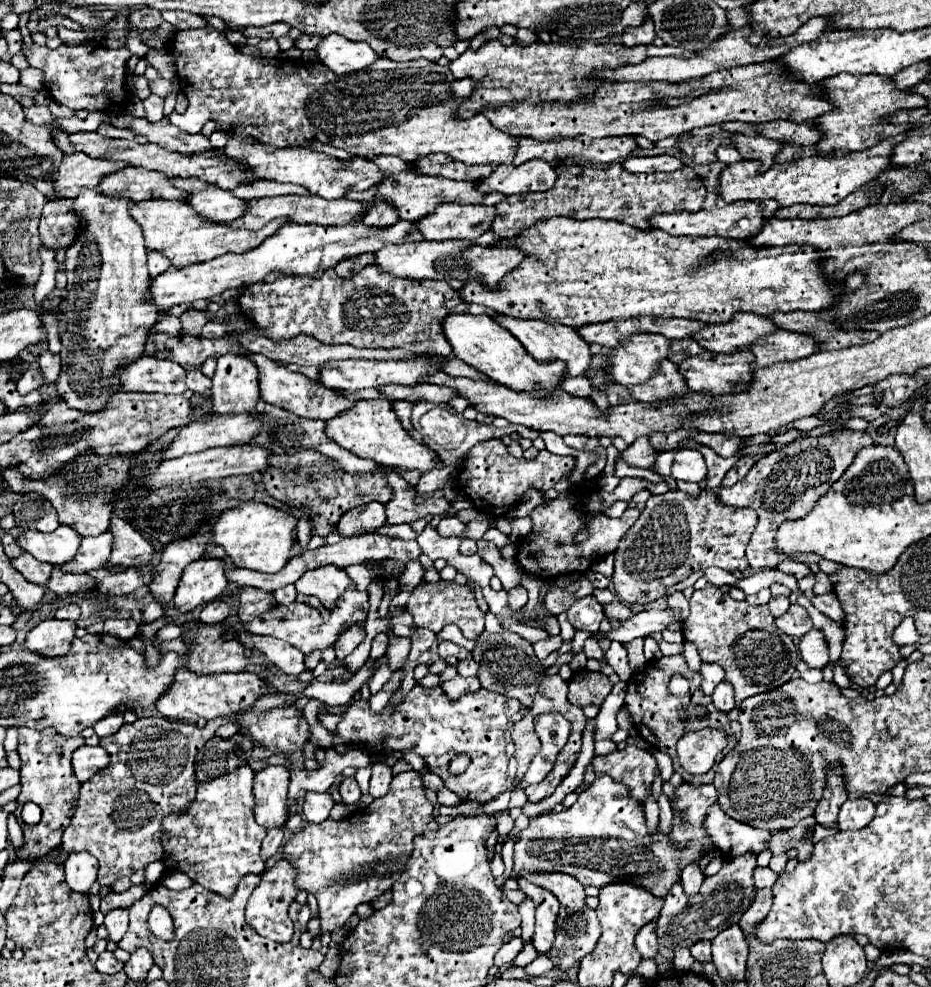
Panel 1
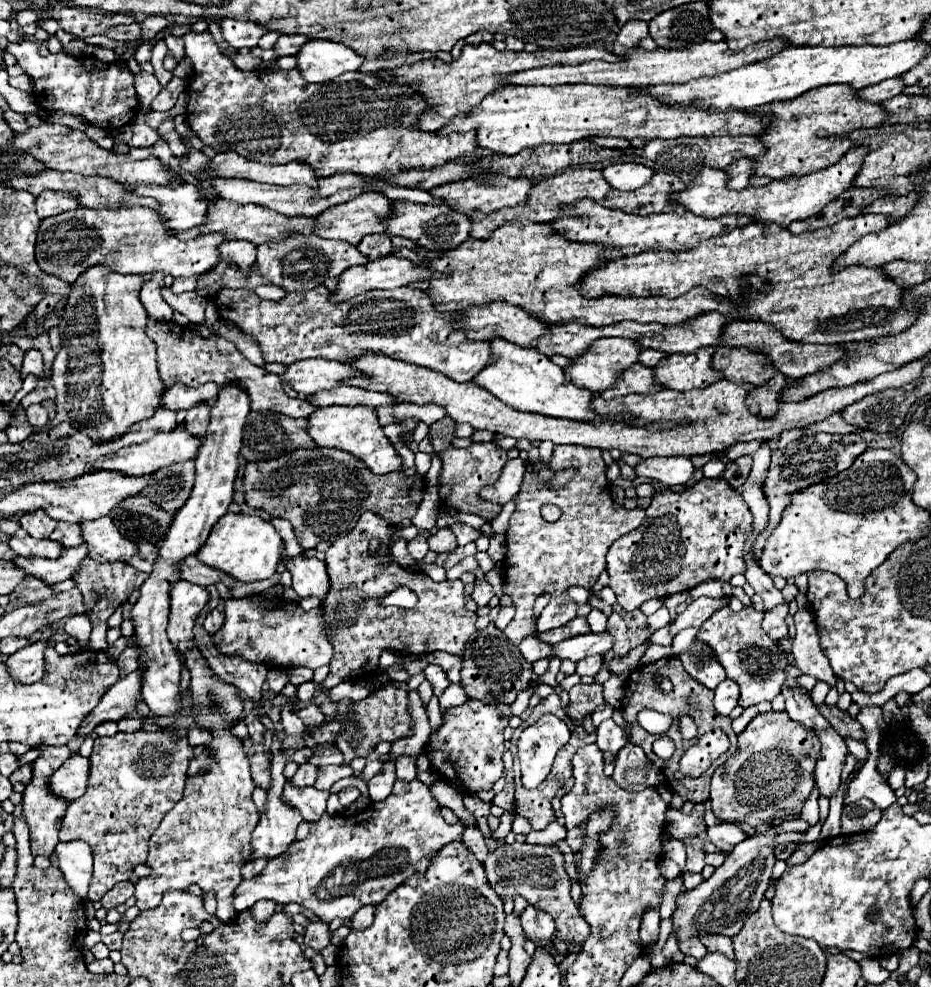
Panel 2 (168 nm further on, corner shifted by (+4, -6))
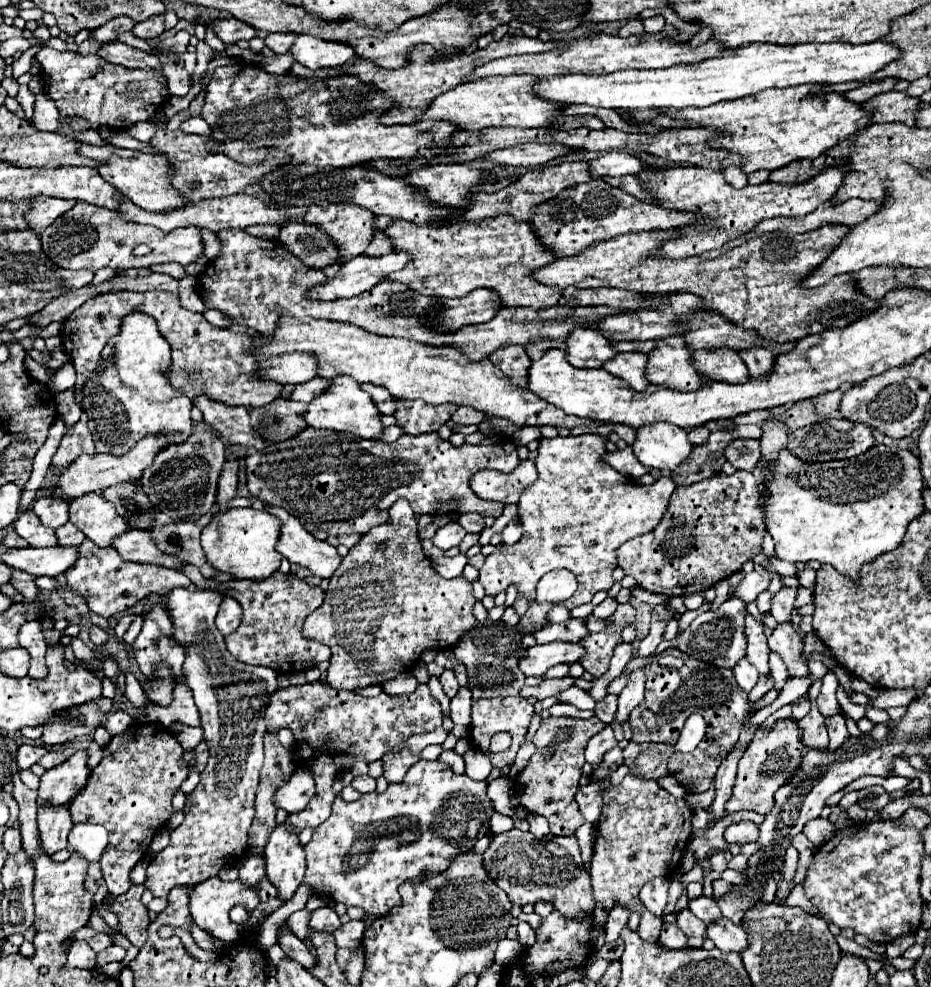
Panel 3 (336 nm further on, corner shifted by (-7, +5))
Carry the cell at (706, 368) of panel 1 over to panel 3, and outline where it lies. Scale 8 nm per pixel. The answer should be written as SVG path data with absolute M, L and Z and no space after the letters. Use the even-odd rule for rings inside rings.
M680 336L656 340L654 350L648 352L646 380L672 390L698 390L704 376L690 364L690 354Z

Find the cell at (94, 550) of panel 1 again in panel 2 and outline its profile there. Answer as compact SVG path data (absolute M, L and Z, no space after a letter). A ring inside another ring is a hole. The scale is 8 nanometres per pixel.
M83 543L79 547L65 549L65 553L55 561L17 557L13 563L17 567L23 567L23 571L27 571L31 577L43 579L43 583L47 583L47 585L55 585L55 583L61 583L65 579L71 579L79 571L85 557L89 557L89 549Z

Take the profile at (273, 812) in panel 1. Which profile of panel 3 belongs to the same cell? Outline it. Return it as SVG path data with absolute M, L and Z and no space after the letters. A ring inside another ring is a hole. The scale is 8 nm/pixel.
M286 824L276 826L266 844L264 858L266 874L278 890L278 898L282 902L288 902L294 896L296 888L302 884L306 870L304 848L300 846L298 836L294 836Z

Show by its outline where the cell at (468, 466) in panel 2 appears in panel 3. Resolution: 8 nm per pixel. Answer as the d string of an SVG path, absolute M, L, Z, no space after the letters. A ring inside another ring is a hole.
M306 428L298 436L270 444L262 450L248 448L246 452L246 480L248 490L252 496L260 498L266 504L282 506L292 516L296 516L302 526L316 538L326 540L328 536L342 536L342 534L366 534L370 528L388 522L388 510L398 498L406 498L416 514L466 514L478 512L480 516L494 516L498 518L504 510L504 504L486 502L474 496L470 490L470 476L478 470L492 468L502 472L512 472L520 464L516 454L516 444L504 434L490 434L480 444L470 446L462 444L454 448L448 440L440 440L436 432L426 436L408 436L402 434L396 442L386 444L380 440L364 440L352 434L342 432L318 432L314 428Z

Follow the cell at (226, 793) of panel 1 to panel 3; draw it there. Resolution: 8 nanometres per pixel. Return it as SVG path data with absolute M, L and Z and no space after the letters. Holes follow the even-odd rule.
M176 588L166 600L166 610L170 612L170 618L174 624L172 636L186 650L184 682L192 690L194 702L198 706L210 758L204 772L200 774L200 784L194 788L192 794L186 796L184 822L170 832L170 844L154 856L154 860L150 862L146 870L146 888L156 898L166 898L174 886L196 886L210 876L218 876L218 872L224 866L234 866L234 860L238 860L238 856L246 852L248 828L254 818L254 798L256 798L256 790L260 782L264 734L266 734L264 712L270 704L270 696L278 690L278 684L276 684L274 670L242 664L226 650L224 636L218 632L214 624L220 602L222 602L222 594L218 592L212 592L212 590L190 592L186 588Z

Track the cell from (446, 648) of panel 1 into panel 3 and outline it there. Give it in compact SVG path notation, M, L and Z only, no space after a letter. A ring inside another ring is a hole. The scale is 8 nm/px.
M444 670L444 674L440 676L440 684L442 684L446 696L450 696L450 698L454 698L456 692L458 692L458 688L460 688L458 686L458 680L456 680L456 676L454 676L452 670Z

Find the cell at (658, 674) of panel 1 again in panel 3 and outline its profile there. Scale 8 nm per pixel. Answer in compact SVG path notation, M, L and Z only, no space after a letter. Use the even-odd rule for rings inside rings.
M654 656L654 660L646 666L646 698L630 714L630 726L634 732L632 742L664 742L674 746L688 716L694 712L702 714L708 722L706 740L702 740L692 754L672 754L668 758L668 774L674 776L678 784L684 786L688 792L706 792L712 786L722 756L726 756L726 752L730 752L730 748L738 740L738 732L748 716L748 694L736 684L730 668L716 668L714 664L706 664L686 656L684 666L676 670L670 666L660 666L658 658L660 656ZM644 708L654 712L654 716L658 718L658 730L652 732L646 728L642 720Z

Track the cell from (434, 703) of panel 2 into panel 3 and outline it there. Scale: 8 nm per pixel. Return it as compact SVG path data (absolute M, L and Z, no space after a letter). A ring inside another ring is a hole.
M436 728L434 732L428 732L422 736L412 736L394 752L386 752L382 756L384 778L388 782L402 782L406 772L410 770L410 766L420 760L420 752L430 744L442 744L446 740L446 736L448 736L448 732L444 732L444 728Z

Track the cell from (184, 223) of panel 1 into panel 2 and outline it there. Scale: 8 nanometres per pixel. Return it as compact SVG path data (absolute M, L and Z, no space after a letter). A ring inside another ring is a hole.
M77 207L41 221L37 233L35 257L39 267L67 283L73 283L83 269L103 263L119 273L153 273L163 271L173 277L197 277L219 263L219 243L227 241L221 233L201 235L181 241L171 235L167 221L149 207L121 209L89 209Z

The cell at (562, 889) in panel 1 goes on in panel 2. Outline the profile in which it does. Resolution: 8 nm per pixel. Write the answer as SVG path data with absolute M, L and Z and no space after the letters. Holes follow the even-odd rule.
M499 843L499 847L493 853L489 853L483 865L487 871L489 885L497 895L501 897L523 895L533 907L539 907L553 915L557 925L553 945L559 953L569 955L575 951L577 945L587 941L591 927L585 923L583 915L579 913L577 905L571 899L571 879L563 867L563 855L555 845L543 847L543 845L529 845L529 843L513 843L513 845Z

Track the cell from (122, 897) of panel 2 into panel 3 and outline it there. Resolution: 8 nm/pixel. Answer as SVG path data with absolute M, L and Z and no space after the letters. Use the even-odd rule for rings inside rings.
M132 886L126 894L116 896L116 900L110 906L110 910L118 917L118 932L126 936L136 948L144 946L150 923L148 909L140 902L142 892L144 892L144 886Z

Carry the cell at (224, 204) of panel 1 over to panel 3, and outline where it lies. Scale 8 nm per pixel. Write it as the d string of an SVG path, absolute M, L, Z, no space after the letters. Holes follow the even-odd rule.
M82 144L78 148L78 152L86 158L96 160L96 164L100 164L96 170L98 174L112 184L122 196L130 198L136 206L140 206L142 210L148 212L164 212L166 208L176 208L186 204L186 200L176 192L172 192L174 188L170 188L170 180L168 180L168 172L170 172L170 162L166 158L162 158L160 154L144 154L138 150L122 150L116 146L92 146L92 144Z

